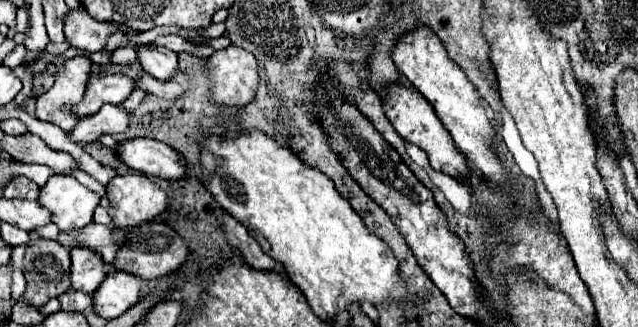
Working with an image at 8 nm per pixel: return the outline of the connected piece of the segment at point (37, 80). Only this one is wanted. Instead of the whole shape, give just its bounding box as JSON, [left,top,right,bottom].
[30,63,56,99]

